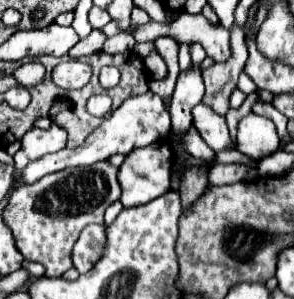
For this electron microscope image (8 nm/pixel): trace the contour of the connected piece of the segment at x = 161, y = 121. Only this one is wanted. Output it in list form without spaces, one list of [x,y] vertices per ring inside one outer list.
[[[147,92],[143,96],[133,96],[133,98],[125,100],[109,118],[105,118],[103,124],[85,140],[85,144],[81,148],[75,148],[75,150],[65,148],[61,152],[43,156],[41,160],[37,160],[37,162],[29,164],[29,168],[25,168],[25,172],[21,174],[21,180],[23,180],[23,184],[31,184],[47,174],[53,174],[53,172],[59,172],[59,170],[65,170],[71,166],[89,166],[99,160],[107,160],[113,154],[129,154],[131,150],[135,150],[139,146],[147,146],[147,144],[157,142],[159,138],[161,140],[167,138],[169,128],[171,128],[169,112],[157,94]]]

